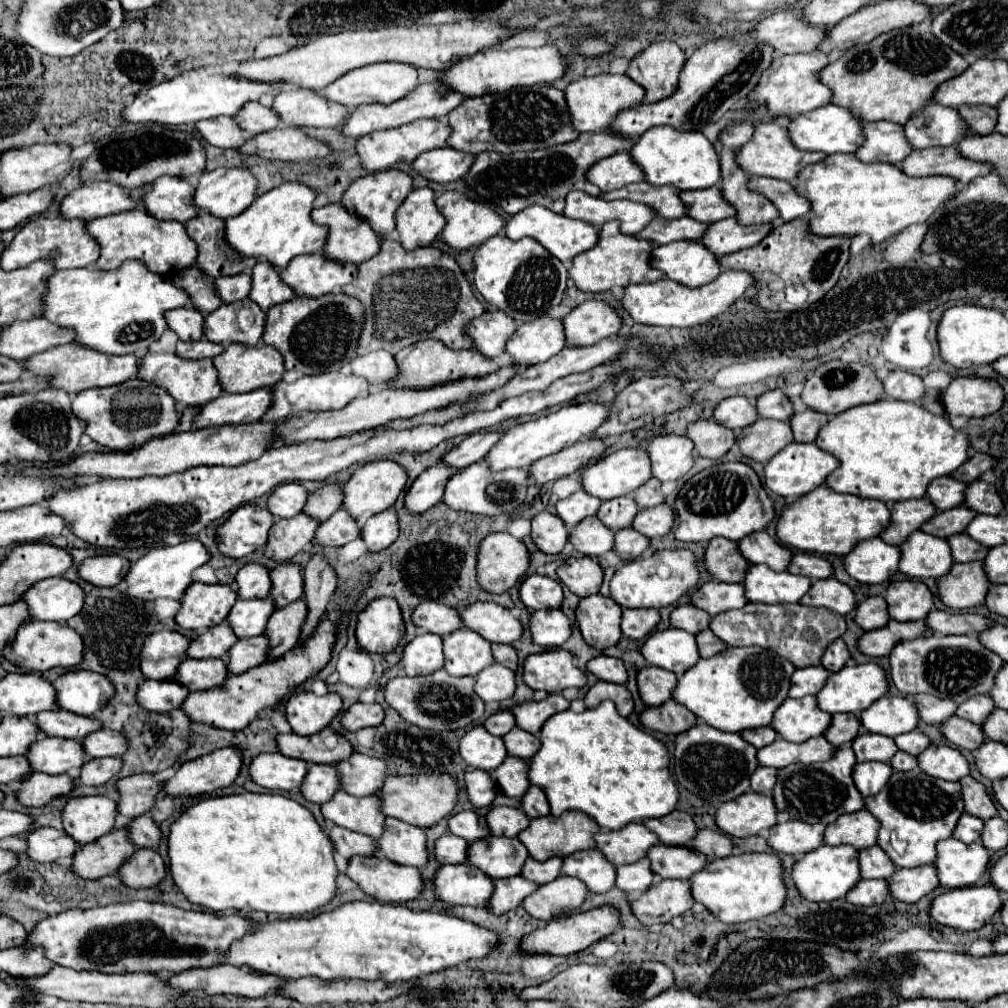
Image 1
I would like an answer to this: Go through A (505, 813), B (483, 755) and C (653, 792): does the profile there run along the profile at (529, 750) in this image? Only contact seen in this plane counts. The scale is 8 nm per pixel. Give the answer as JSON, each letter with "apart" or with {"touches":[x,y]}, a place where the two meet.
{"A":"apart","B":{"touches":[505,745]},"C":{"touches":[539,747]}}

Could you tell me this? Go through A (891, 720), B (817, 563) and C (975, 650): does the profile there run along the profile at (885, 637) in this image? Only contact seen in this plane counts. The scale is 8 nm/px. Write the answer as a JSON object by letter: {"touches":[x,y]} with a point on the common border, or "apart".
{"A":"apart","B":"apart","C":{"touches":[909,639]}}

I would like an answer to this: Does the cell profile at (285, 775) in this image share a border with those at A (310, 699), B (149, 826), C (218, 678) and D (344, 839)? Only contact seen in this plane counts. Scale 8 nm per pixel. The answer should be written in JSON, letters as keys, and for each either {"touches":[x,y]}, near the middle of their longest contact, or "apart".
{"A":"apart","B":"apart","C":"apart","D":"apart"}

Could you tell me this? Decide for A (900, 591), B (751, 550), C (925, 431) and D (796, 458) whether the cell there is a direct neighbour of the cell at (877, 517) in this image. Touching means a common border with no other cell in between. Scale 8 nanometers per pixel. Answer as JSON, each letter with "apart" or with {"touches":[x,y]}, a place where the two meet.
{"A":"apart","B":{"touches":[785,544]},"C":{"touches":[857,495]},"D":{"touches":[813,490]}}

